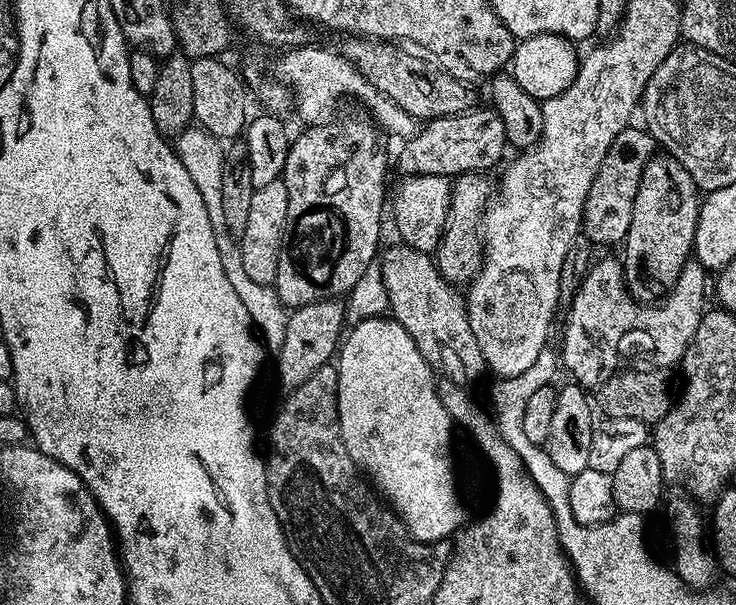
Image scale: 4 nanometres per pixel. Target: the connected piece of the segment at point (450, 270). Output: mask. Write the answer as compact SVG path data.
M465 174L455 177L452 185L452 205L448 215L448 226L444 229L440 245L436 247L434 259L436 269L453 286L471 284L480 272L480 267L484 264L484 253L482 251L484 214L494 192L493 181L491 184L487 180L488 178L484 174Z

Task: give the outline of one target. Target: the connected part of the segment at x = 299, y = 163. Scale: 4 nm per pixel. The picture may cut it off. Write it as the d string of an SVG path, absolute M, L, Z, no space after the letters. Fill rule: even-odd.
M352 116L349 120L333 119L327 124L317 124L303 129L300 137L293 139L288 145L288 157L282 177L289 192L289 227L284 233L284 245L281 256L288 256L288 264L277 264L276 281L274 283L278 298L288 310L306 306L308 303L325 301L329 298L340 298L351 292L352 287L363 276L369 275L371 266L381 251L380 219L386 216L386 192L384 196L384 179L388 176L388 152L384 149L385 137L381 129L371 119L359 120ZM314 204L334 204L348 218L348 236L340 232L340 212L336 208L312 208ZM320 220L324 220L324 228L332 228L332 244L328 248L320 248ZM312 248L320 248L324 256L316 256ZM324 268L338 268L334 280L320 280L320 276L312 276L312 272L324 272Z

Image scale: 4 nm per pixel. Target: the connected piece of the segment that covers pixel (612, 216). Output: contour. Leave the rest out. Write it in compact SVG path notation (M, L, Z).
M640 126L626 127L622 130L622 134L618 134L618 138L614 138L614 142L590 186L590 194L586 194L582 225L585 237L588 235L596 244L616 245L626 239L630 230L630 218L634 214L634 198L638 194L642 174L657 148L658 145L652 139L652 135Z

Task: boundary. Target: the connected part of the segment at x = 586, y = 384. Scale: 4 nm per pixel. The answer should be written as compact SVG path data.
M690 258L686 263L684 263L684 269L680 271L680 276L676 279L676 285L672 288L668 289L666 295L659 302L641 302L636 299L628 290L627 284L624 282L624 269L622 267L621 261L619 259L616 260L600 260L596 265L593 266L592 269L589 270L588 273L583 273L583 280L581 282L581 286L576 292L576 296L573 297L570 307L568 309L568 321L564 324L564 356L562 352L562 364L568 367L568 372L573 381L579 384L581 388L585 390L596 390L607 383L613 373L617 371L623 365L623 360L627 358L627 356L645 356L648 360L653 360L653 365L656 366L668 366L664 364L676 364L679 365L681 361L683 361L684 355L686 354L686 350L690 346L690 338L694 338L694 330L698 330L698 322L702 322L702 318L704 317L706 311L706 305L704 305L704 299L707 298L708 292L710 296L710 280L708 284L709 273L706 269L701 265L695 258Z

